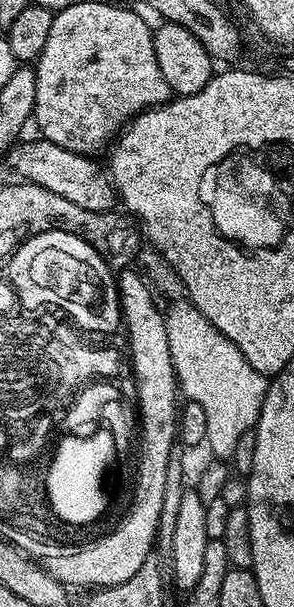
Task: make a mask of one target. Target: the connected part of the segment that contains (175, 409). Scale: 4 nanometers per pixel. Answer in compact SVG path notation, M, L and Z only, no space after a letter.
M132 268L122 269L116 278L117 295L121 303L123 318L123 332L127 342L133 346L131 359L136 360L134 369L135 379L139 383L137 392L137 408L141 415L141 442L143 447L155 459L153 464L153 485L149 485L149 494L145 497L145 505L137 509L133 521L109 537L109 541L101 541L101 545L94 545L85 553L77 557L61 557L61 561L51 559L47 562L49 573L59 579L62 585L93 585L104 587L127 583L145 561L150 560L155 549L157 524L163 503L163 487L165 486L165 462L171 455L177 441L177 414L179 412L179 386L177 372L171 363L171 347L167 347L167 327L165 326L165 313L157 306L151 290L145 286L145 281Z

